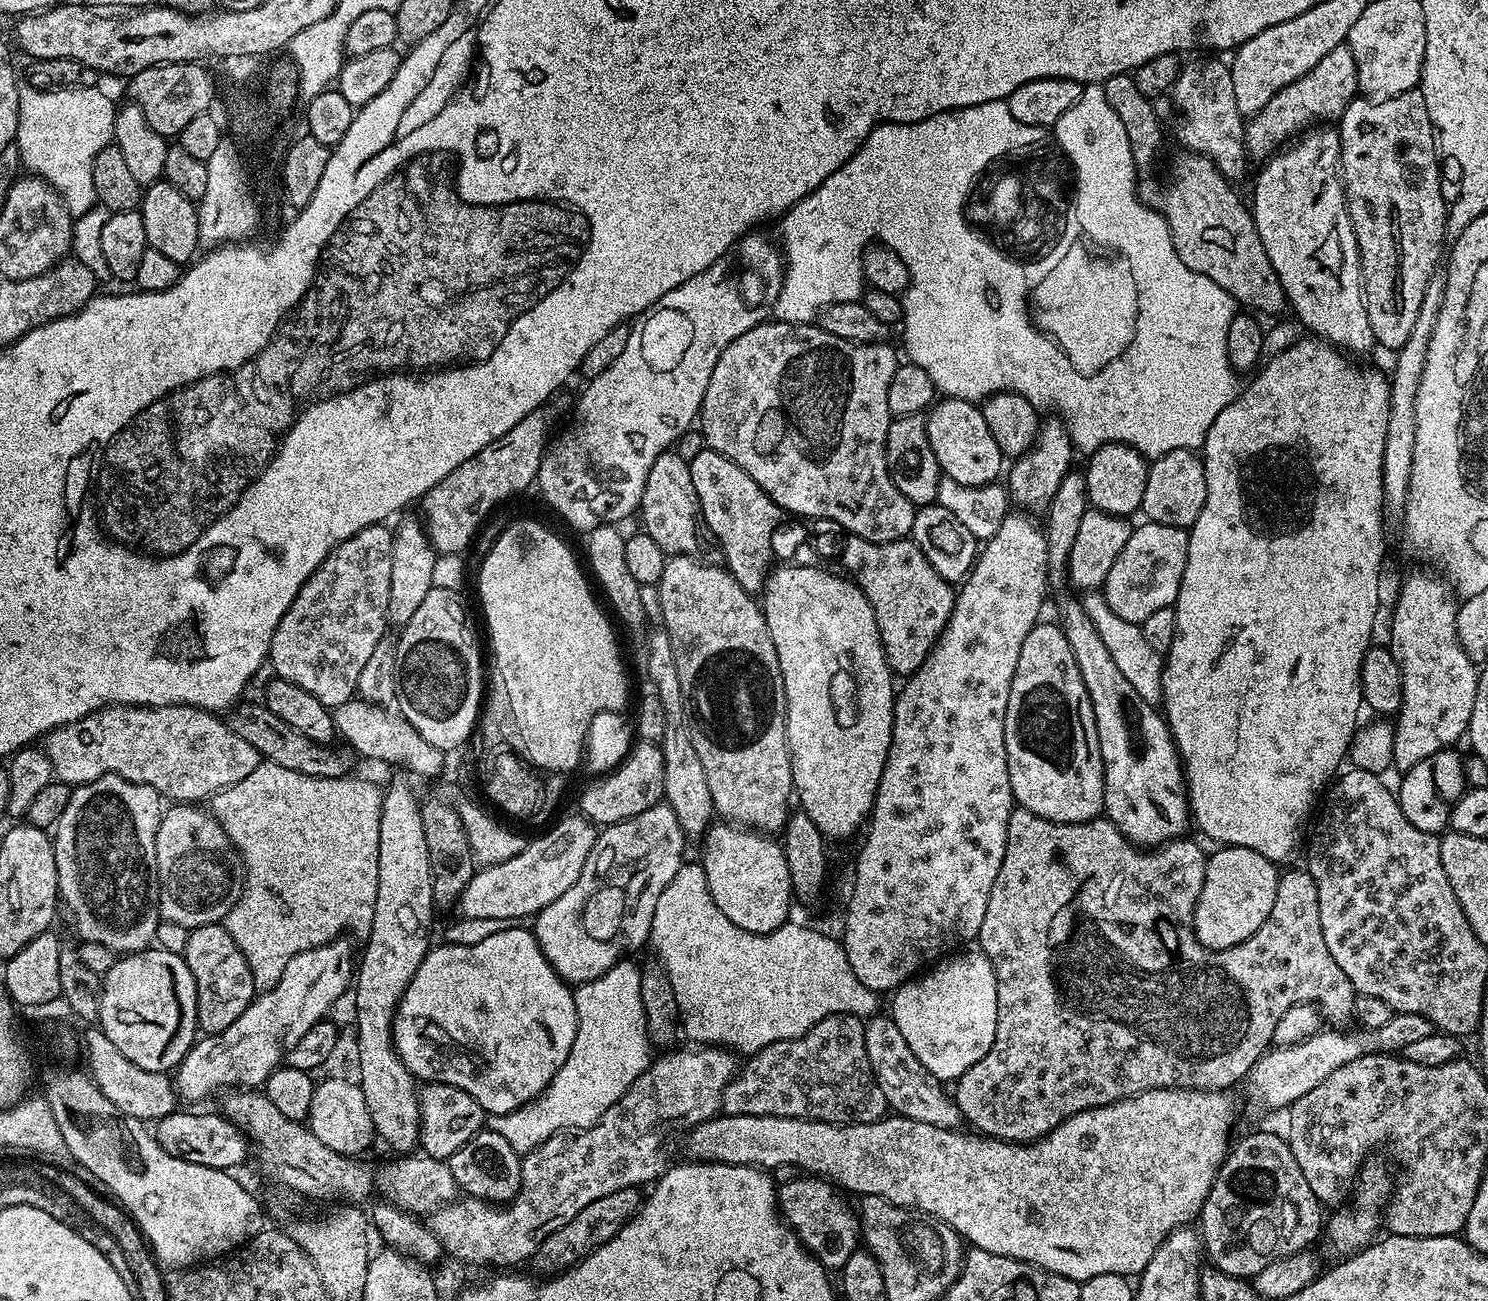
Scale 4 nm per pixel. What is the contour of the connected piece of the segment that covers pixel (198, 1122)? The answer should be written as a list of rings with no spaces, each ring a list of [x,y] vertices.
[[[177,1110],[161,1120],[155,1121],[154,1135],[158,1146],[174,1158],[194,1162],[198,1166],[236,1170],[236,1167],[248,1156],[250,1141],[239,1126],[227,1116],[212,1112],[183,1112]]]

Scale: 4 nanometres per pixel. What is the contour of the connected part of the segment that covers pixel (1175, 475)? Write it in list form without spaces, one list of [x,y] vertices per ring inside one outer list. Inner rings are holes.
[[[1179,448],[1170,454],[1155,457],[1151,461],[1146,478],[1146,494],[1140,503],[1143,515],[1151,523],[1175,528],[1191,529],[1193,522],[1206,506],[1206,470],[1204,461],[1193,449]]]

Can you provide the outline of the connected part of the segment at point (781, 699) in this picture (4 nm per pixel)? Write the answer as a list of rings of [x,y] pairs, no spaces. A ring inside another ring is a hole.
[[[668,556],[666,566],[662,570],[662,578],[658,585],[660,591],[660,616],[664,619],[662,624],[663,631],[667,632],[670,638],[670,646],[674,646],[674,666],[678,666],[678,682],[682,686],[682,694],[684,695],[684,708],[688,712],[688,733],[694,742],[694,750],[698,750],[698,758],[702,758],[702,770],[706,770],[706,783],[710,786],[710,798],[714,802],[716,812],[719,813],[725,821],[731,822],[737,826],[747,826],[752,830],[759,830],[765,834],[776,834],[783,829],[784,824],[789,818],[790,807],[788,803],[793,803],[794,789],[792,786],[792,759],[790,758],[790,750],[788,749],[788,703],[786,702],[786,694],[784,693],[784,683],[782,682],[782,670],[778,666],[778,650],[774,650],[774,638],[770,638],[770,630],[766,626],[766,618],[764,617],[763,607],[758,603],[757,597],[753,593],[748,592],[742,586],[738,586],[738,582],[730,573],[727,567],[719,566],[715,568],[712,564],[703,564],[703,559],[695,556]]]

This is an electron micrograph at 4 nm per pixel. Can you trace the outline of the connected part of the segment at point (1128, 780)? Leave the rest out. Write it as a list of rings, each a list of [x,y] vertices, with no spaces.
[[[1060,596],[1056,600],[1056,604],[1060,607],[1059,623],[1064,629],[1066,638],[1070,642],[1070,646],[1074,650],[1074,658],[1078,670],[1082,674],[1082,682],[1086,682],[1086,690],[1090,694],[1090,702],[1094,710],[1094,718],[1096,719],[1096,729],[1098,730],[1098,742],[1100,743],[1100,753],[1102,754],[1102,762],[1104,763],[1104,811],[1103,815],[1111,820],[1116,828],[1137,846],[1159,846],[1167,844],[1169,840],[1179,840],[1185,835],[1184,832],[1190,828],[1190,801],[1188,799],[1188,781],[1184,778],[1184,765],[1180,758],[1180,752],[1176,748],[1176,741],[1172,738],[1172,731],[1168,728],[1168,722],[1164,719],[1159,711],[1156,712],[1151,707],[1149,701],[1142,698],[1142,694],[1138,694],[1138,690],[1134,690],[1134,686],[1130,686],[1122,670],[1118,670],[1118,666],[1114,663],[1114,658],[1110,658],[1110,650],[1106,650],[1106,642],[1102,642],[1102,634],[1098,634],[1098,630],[1094,626],[1094,622],[1090,622],[1090,618],[1086,614],[1083,603],[1079,599],[1076,600],[1072,596]]]

